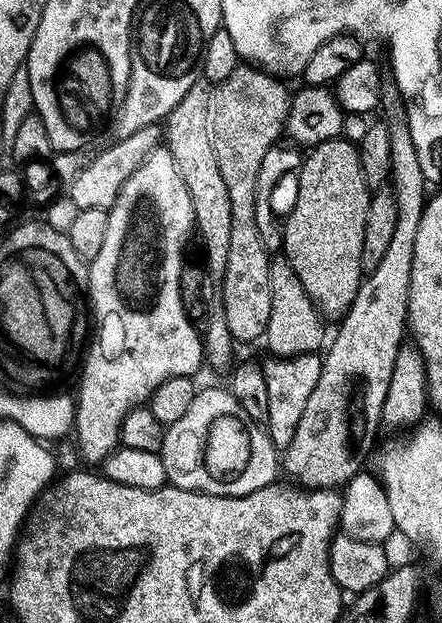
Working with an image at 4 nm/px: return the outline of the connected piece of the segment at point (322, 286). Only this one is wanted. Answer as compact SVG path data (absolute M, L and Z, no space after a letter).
M337 138L315 145L309 156L303 157L298 169L300 185L296 188L296 205L284 224L284 256L311 301L317 302L323 313L341 315L352 304L362 283L360 260L365 259L363 230L366 228L367 211L373 193L363 176L360 149L355 143Z

